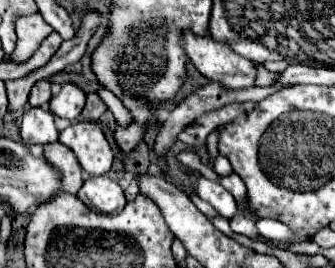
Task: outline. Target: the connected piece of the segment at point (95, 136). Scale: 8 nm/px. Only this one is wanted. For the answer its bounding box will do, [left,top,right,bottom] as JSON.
[59,121,113,177]

